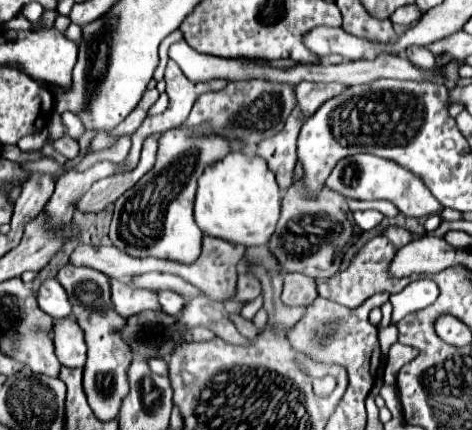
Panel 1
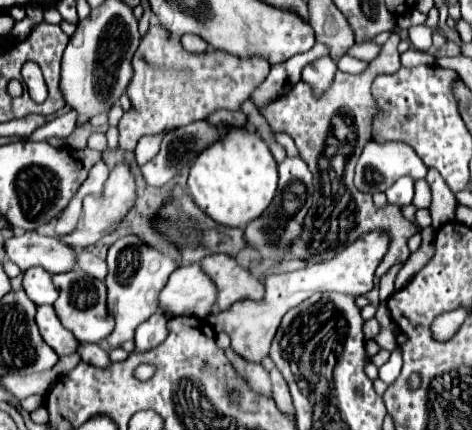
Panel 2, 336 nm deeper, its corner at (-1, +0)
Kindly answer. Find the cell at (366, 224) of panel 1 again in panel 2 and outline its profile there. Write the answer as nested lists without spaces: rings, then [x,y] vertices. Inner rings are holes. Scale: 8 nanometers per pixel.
[[[400,177],[392,187],[388,187],[386,197],[394,205],[408,205],[414,197],[414,181],[408,177]]]

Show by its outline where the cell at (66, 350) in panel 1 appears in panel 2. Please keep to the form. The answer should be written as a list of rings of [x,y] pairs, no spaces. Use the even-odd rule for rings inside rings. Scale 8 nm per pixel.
[[[40,305],[36,313],[36,323],[44,341],[62,357],[76,351],[76,337],[60,323],[52,305]]]

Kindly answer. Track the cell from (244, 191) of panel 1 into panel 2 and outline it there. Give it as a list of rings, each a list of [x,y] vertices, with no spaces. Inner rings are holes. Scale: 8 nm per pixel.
[[[228,131],[224,139],[212,147],[206,147],[190,167],[188,177],[188,191],[196,199],[196,205],[210,215],[220,225],[230,227],[246,227],[250,221],[262,215],[264,207],[270,205],[278,185],[278,163],[274,161],[268,145],[260,139],[260,135],[252,135],[250,131]]]

